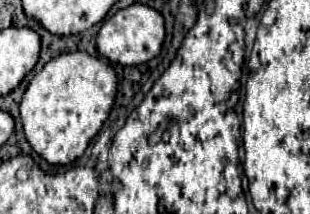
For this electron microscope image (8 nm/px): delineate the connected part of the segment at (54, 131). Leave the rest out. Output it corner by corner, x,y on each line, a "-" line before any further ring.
67,52
67,54
59,54
57,58
49,60
41,72
37,72
33,76
33,80
29,82
25,96
21,100
21,118
23,118
23,130
25,136
29,140
29,144
33,146
33,150
45,158
49,164
55,166
63,166
63,164
71,164
73,160
77,160
85,148
89,146
91,138
101,130
103,122
109,118
109,112
115,104
115,96
117,96
117,72
115,68
105,60
105,58
93,58
87,52

